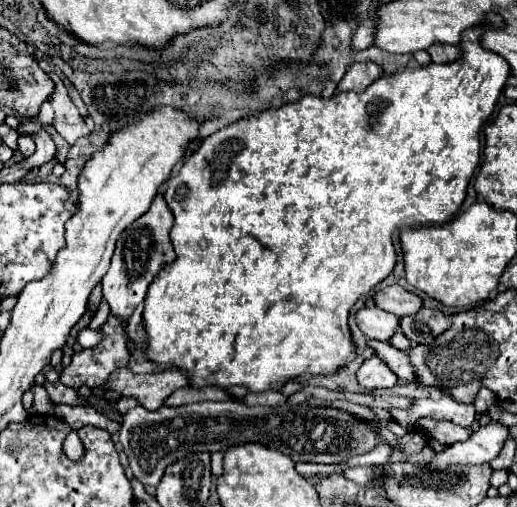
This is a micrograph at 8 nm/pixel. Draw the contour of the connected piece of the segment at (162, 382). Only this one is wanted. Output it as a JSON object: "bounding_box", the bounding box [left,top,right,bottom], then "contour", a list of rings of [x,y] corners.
{"bounding_box":[107,368,189,410],"contour":[[[119,368],[107,380],[109,390],[125,398],[135,398],[147,410],[161,408],[165,398],[183,386],[189,386],[189,378],[179,370],[165,370],[161,374],[133,374],[129,368]]]}

